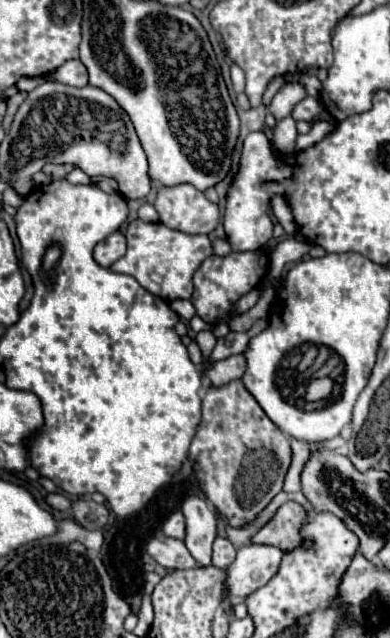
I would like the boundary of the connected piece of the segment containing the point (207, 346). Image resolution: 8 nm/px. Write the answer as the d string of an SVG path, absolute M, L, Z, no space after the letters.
M201 331L201 333L197 333L195 341L199 343L199 347L201 347L201 351L203 351L203 363L207 365L207 357L209 357L209 353L213 351L217 339L215 339L215 335L213 335L211 331Z

